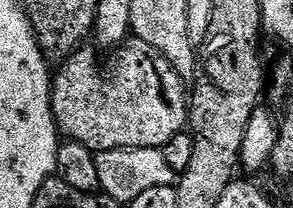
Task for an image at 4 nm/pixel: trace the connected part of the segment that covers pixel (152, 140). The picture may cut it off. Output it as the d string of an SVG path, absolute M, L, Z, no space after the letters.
M137 38L127 39L117 49L118 61L114 69L106 68L102 72L102 64L90 46L83 46L71 56L57 65L52 76L50 97L54 120L58 123L58 131L66 140L75 140L92 153L117 148L160 148L176 133L183 131L188 124L188 88L176 74L176 70L148 42Z

